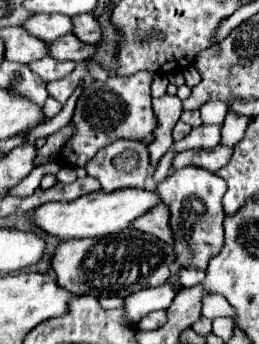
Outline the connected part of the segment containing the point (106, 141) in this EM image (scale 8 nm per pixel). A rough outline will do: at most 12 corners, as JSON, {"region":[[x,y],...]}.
{"region":[[153,73],[83,87],[57,155],[83,167],[115,139],[149,145]]}

